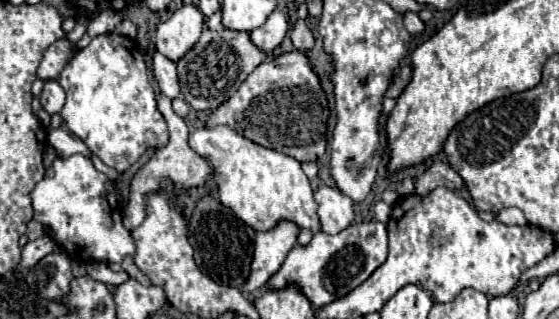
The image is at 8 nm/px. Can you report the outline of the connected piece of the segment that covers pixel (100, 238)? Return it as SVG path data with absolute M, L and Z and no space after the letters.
M83 154L55 158L33 192L33 218L49 228L49 236L71 256L79 260L121 262L135 252L129 230L121 222L113 182L99 172Z

